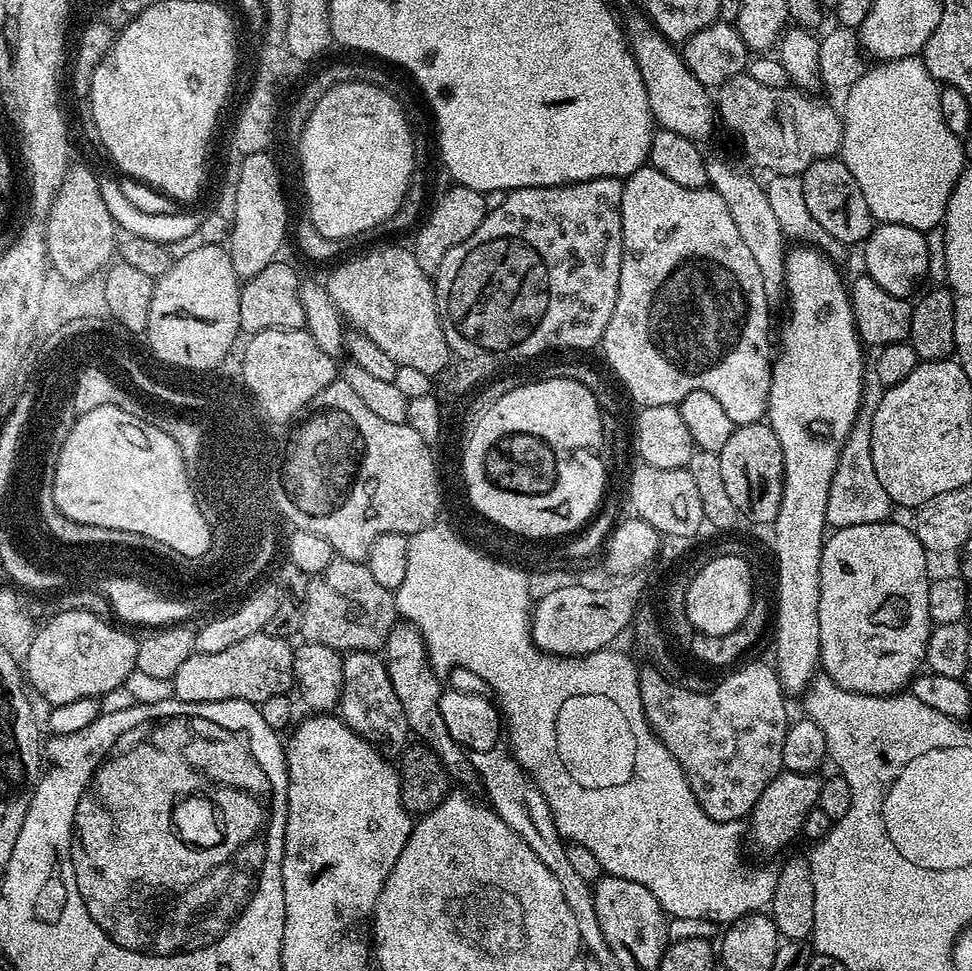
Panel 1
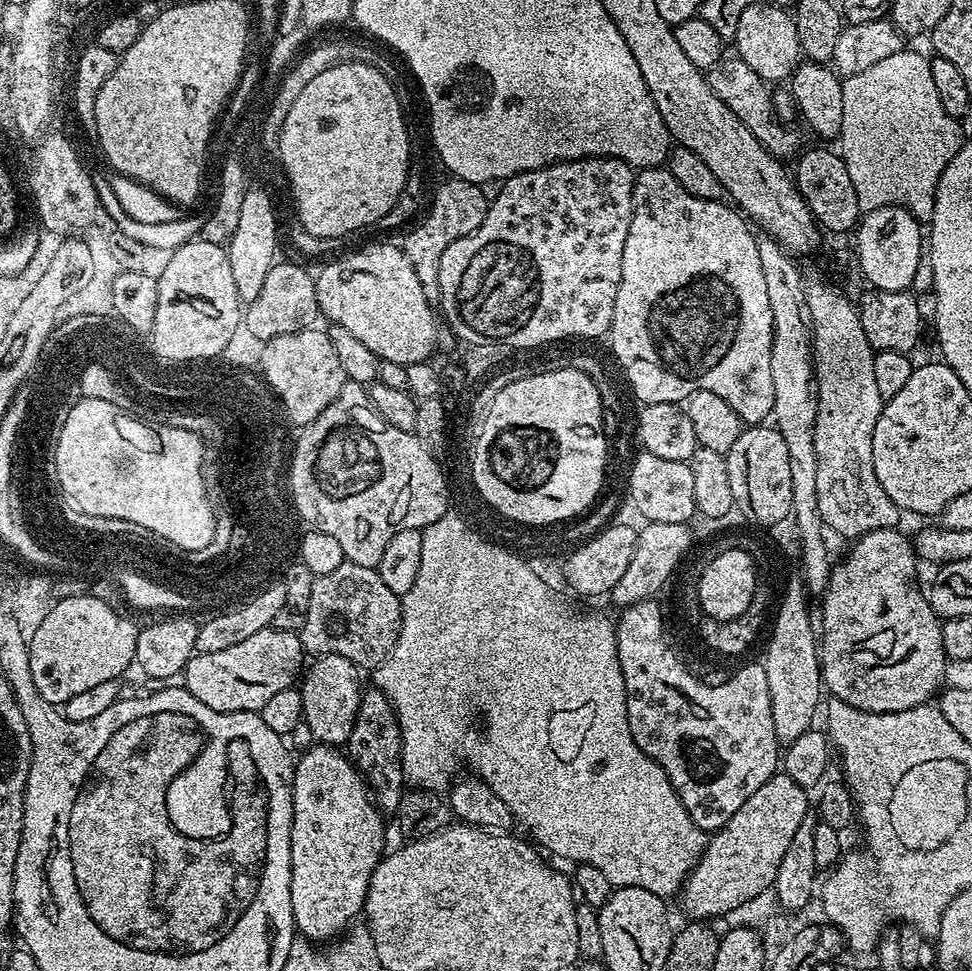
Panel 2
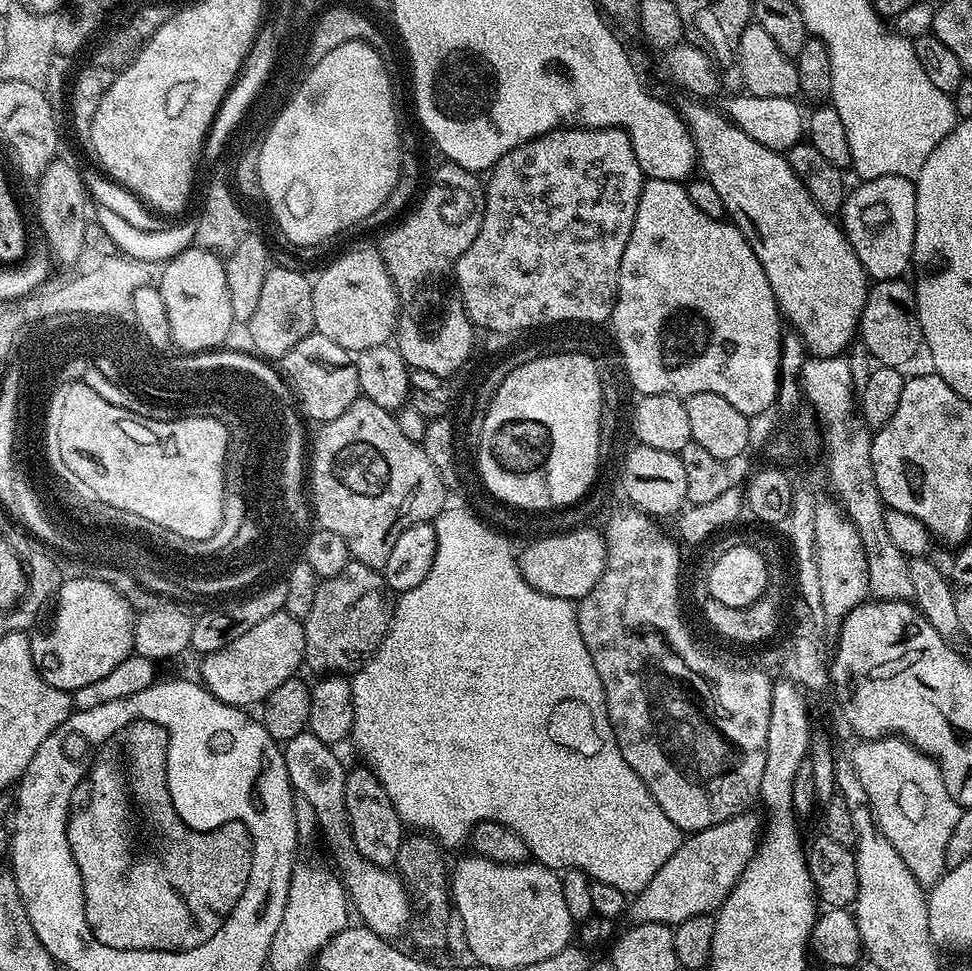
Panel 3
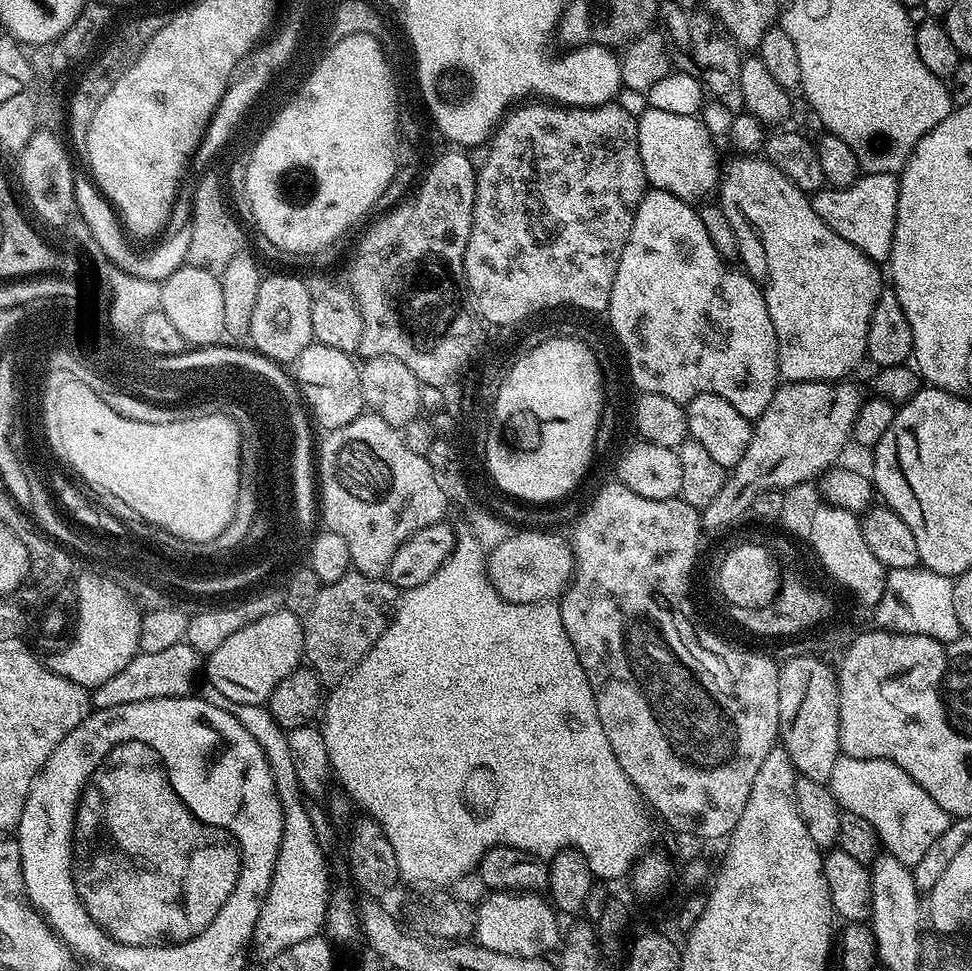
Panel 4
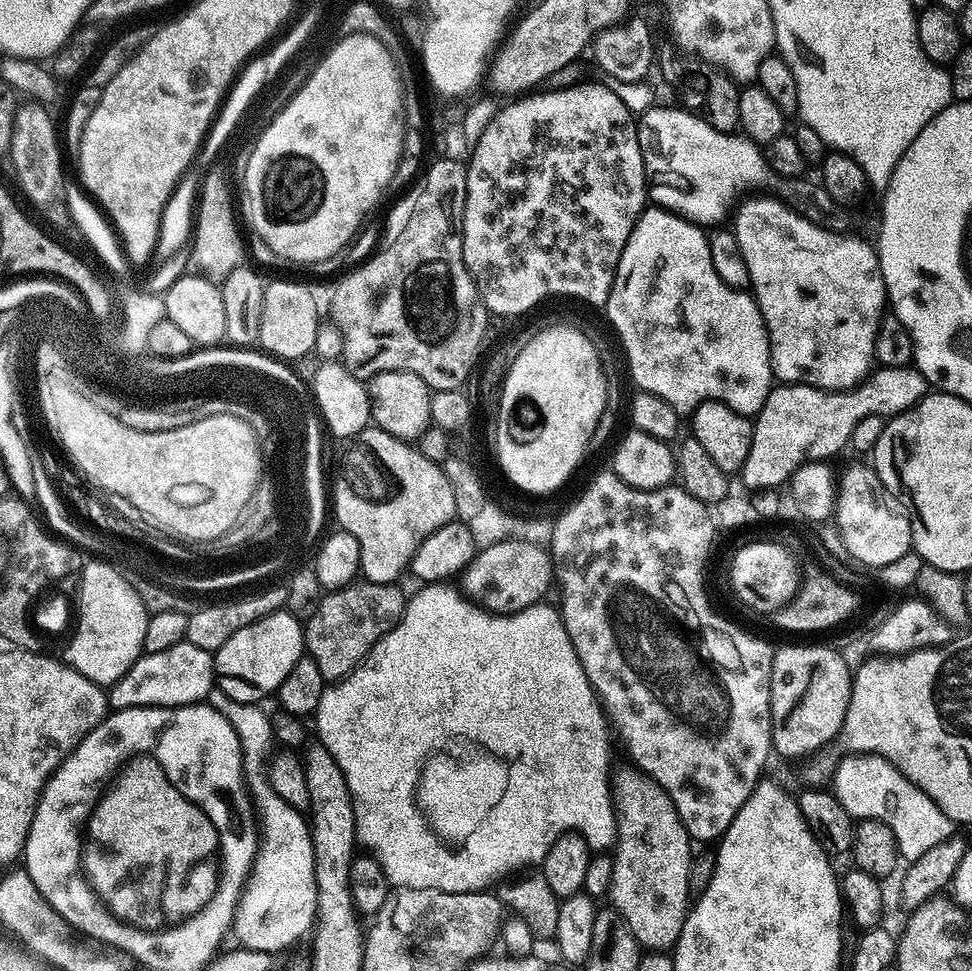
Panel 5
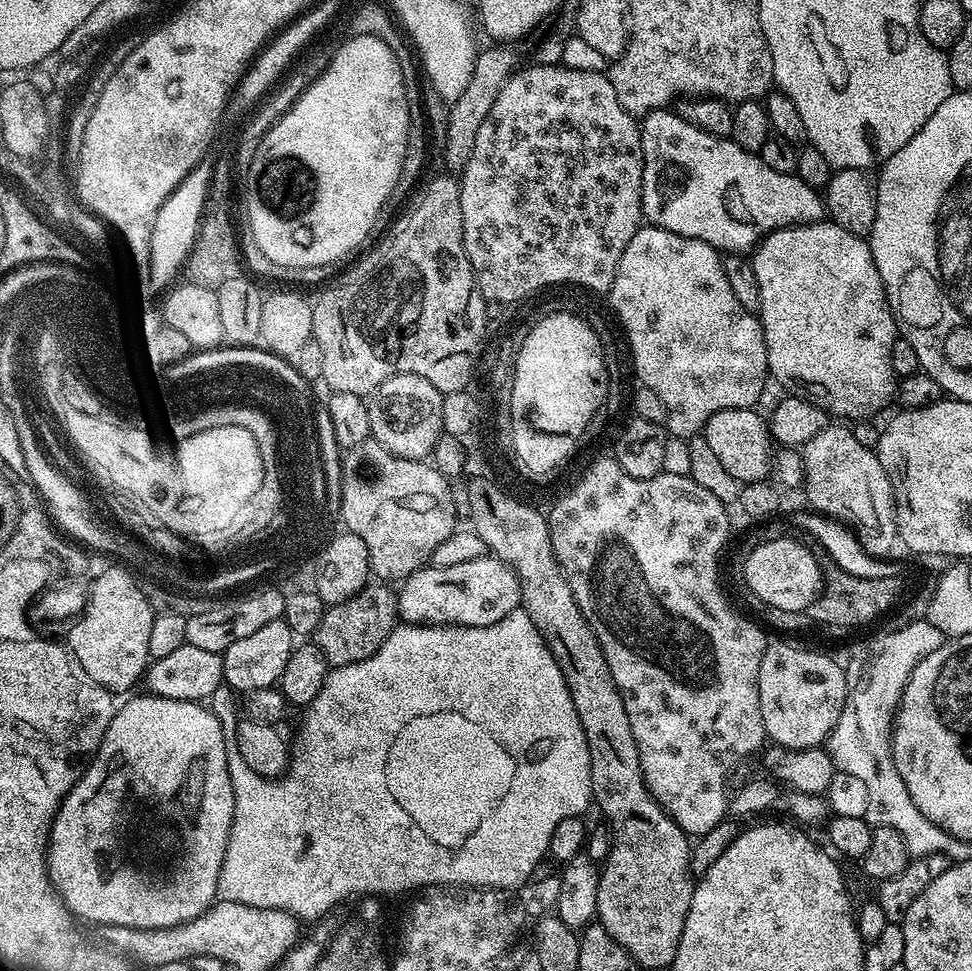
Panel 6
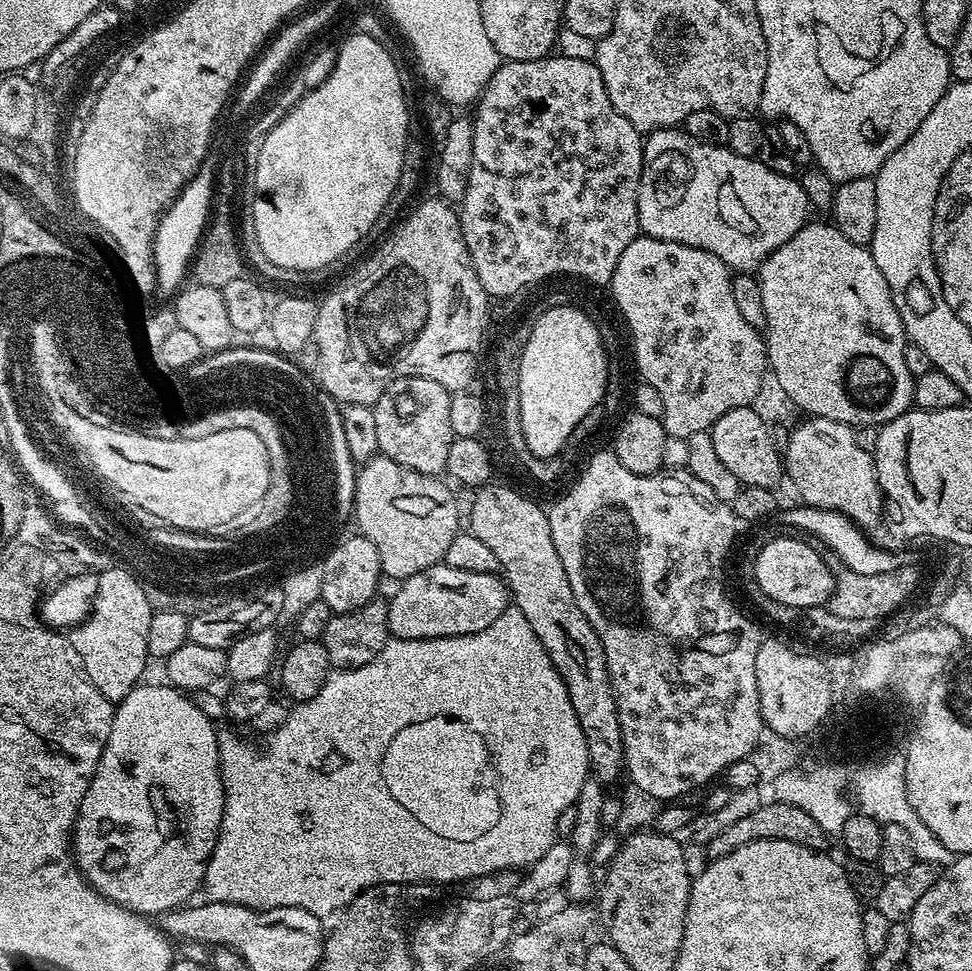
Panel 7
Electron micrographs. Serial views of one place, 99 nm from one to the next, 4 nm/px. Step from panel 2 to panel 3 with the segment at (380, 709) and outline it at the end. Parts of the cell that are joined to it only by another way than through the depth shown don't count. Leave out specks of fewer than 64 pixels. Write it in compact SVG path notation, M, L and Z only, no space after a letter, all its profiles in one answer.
M359 767L354 770L352 768L345 778L345 810L348 813L348 830L353 836L358 854L364 860L373 863L374 866L391 869L396 863L400 842L406 835L406 825L400 819L398 810L394 810L394 806L390 802L390 794L386 794L386 790L382 790L382 782L378 782L378 778L368 767Z

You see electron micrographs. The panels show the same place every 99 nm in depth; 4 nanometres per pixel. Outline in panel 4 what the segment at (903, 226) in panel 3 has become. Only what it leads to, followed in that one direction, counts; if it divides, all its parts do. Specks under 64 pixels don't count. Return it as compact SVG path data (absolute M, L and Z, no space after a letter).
M869 172L861 175L848 188L825 186L811 197L812 208L846 242L861 248L871 260L887 261L894 242L894 226L898 214L899 179L890 172Z

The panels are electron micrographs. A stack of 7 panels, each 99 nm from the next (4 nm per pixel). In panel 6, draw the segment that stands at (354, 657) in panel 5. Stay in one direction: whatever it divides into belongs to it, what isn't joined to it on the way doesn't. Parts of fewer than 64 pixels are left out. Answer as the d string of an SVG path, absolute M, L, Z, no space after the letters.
M369 583L354 598L346 602L327 605L322 614L322 622L318 622L318 630L314 643L332 668L350 666L354 662L362 662L370 658L386 642L386 638L398 626L396 610L397 593L392 592L387 583Z

